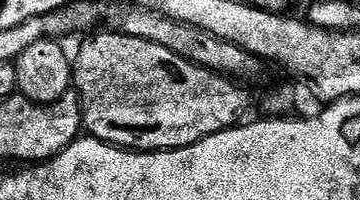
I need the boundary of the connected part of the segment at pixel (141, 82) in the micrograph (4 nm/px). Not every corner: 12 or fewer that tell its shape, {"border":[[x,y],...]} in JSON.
{"border":[[120,32],[72,59],[83,126],[178,150],[242,121],[232,77]]}

